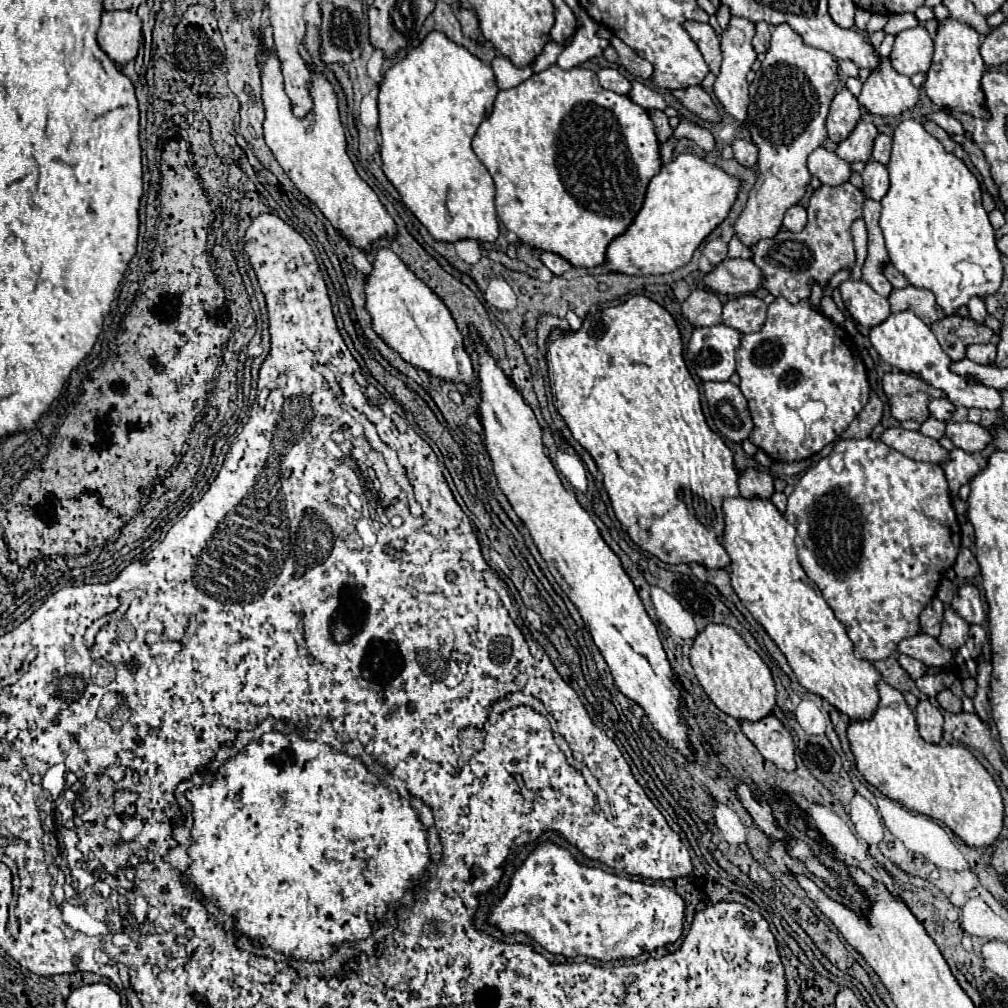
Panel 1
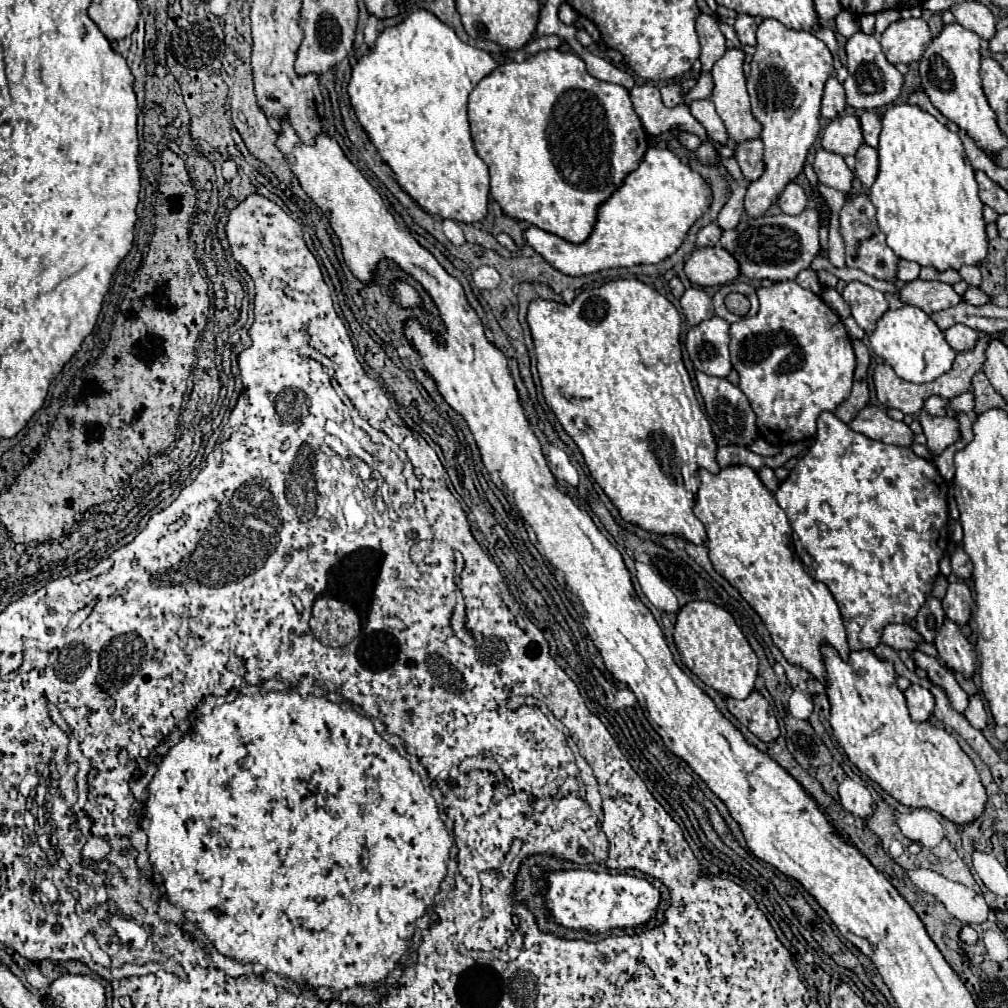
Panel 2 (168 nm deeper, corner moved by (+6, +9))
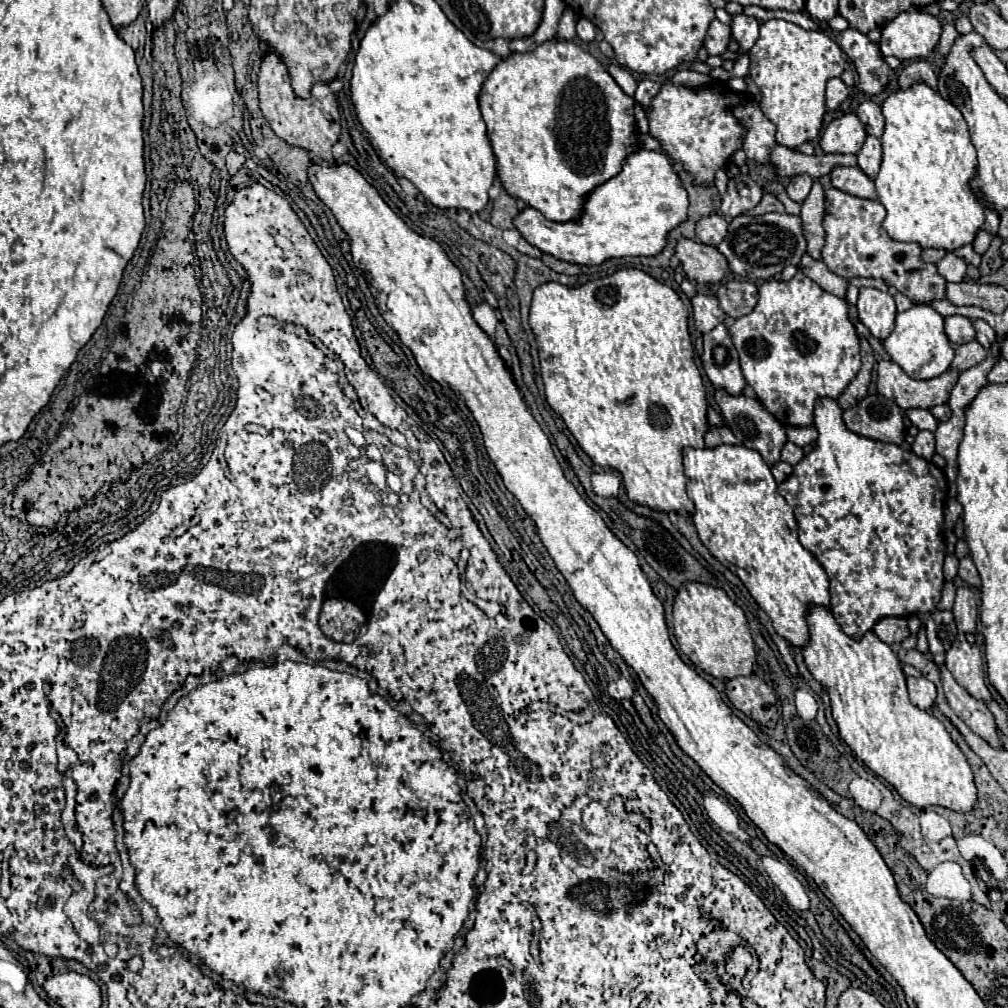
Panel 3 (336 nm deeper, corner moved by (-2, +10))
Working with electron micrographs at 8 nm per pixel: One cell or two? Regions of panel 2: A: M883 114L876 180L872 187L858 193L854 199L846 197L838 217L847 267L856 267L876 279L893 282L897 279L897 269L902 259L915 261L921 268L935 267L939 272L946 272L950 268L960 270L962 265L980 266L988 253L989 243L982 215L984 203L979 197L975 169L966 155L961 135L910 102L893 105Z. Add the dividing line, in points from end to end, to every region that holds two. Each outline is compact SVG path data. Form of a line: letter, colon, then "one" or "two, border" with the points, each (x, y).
A: two, border (867, 191), (869, 200), (876, 210), (876, 222), (884, 234), (885, 243), (900, 260)

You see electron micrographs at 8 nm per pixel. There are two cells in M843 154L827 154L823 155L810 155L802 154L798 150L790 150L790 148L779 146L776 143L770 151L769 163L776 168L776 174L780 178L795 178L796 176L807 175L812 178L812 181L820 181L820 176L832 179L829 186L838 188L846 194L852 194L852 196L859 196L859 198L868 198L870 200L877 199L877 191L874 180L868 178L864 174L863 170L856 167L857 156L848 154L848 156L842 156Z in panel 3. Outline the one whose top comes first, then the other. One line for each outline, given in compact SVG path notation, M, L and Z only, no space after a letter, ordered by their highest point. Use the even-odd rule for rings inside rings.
M776 143L770 151L769 163L776 168L776 174L780 178L795 178L796 176L807 175L812 181L820 181L830 175L834 166L843 165L856 167L857 156L848 154L827 154L810 155L802 154L798 150L779 146Z
M838 165L832 168L828 180L832 179L829 186L838 188L846 194L859 196L859 198L877 199L874 180L868 178L859 167Z

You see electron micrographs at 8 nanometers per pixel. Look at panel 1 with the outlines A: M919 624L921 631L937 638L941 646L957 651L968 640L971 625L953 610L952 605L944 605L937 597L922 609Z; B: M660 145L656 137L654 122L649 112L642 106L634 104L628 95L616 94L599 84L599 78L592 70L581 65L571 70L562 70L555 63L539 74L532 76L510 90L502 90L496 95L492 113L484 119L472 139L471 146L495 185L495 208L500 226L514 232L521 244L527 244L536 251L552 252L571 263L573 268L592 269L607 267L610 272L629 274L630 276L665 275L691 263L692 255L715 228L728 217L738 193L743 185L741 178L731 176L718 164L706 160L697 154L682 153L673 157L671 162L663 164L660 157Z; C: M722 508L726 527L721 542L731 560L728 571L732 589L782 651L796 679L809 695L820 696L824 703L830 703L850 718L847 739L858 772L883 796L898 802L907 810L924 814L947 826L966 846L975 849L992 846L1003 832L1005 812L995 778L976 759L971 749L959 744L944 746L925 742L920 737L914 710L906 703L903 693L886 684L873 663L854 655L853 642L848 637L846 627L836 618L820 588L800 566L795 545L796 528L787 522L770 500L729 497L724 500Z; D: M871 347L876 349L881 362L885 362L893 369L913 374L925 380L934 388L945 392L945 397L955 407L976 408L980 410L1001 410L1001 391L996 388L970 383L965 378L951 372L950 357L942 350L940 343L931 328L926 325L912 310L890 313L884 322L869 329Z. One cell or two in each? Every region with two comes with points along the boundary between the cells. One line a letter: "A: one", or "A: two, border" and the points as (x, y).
A: two, border (945, 605), (941, 621), (937, 637)
B: two, border (663, 164), (647, 183), (643, 204), (630, 225), (607, 246), (605, 264)
C: two, border (882, 681), (877, 684), (879, 701), (872, 716), (861, 721), (851, 721)
D: one

